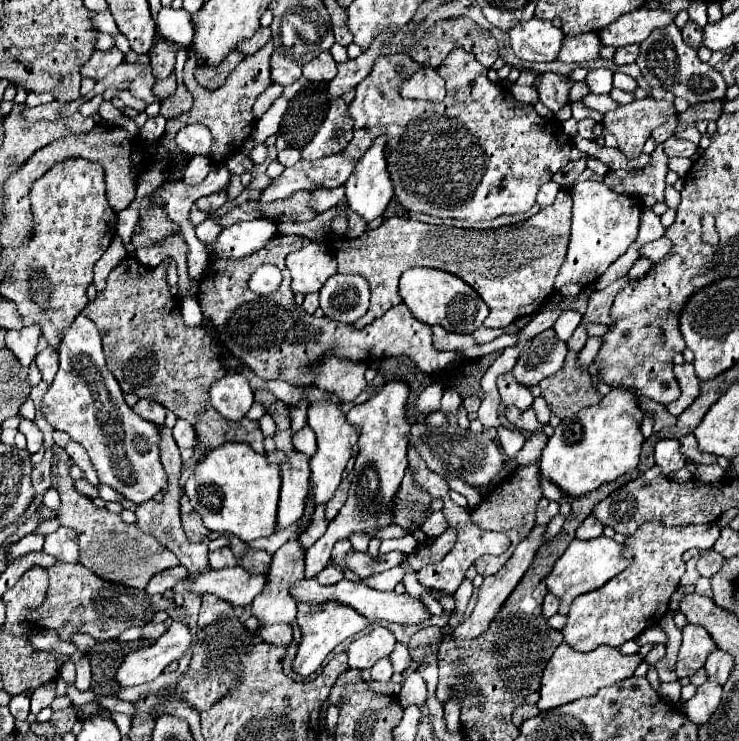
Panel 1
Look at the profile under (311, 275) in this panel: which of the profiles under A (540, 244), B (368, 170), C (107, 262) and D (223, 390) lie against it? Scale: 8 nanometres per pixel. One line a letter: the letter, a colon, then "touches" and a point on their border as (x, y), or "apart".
A: touches (335, 258)
B: apart
C: apart
D: apart

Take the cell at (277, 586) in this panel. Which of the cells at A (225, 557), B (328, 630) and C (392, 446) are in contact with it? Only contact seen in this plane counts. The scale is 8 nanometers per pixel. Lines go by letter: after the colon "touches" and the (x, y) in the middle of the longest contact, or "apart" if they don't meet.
A: apart
B: touches (296, 611)
C: touches (303, 563)

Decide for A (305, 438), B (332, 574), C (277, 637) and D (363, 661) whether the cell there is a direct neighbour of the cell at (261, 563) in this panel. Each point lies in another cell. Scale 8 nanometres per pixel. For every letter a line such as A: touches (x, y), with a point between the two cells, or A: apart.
A: apart
B: apart
C: apart
D: apart

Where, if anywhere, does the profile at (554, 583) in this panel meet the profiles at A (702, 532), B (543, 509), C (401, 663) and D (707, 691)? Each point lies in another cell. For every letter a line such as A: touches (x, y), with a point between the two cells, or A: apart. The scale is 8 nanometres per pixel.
A: touches (606, 581)
B: apart
C: apart
D: apart

